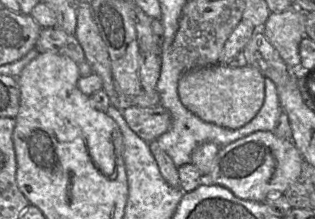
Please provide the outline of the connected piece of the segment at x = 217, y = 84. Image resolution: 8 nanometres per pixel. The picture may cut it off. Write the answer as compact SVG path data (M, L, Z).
M217 64L184 72L178 82L178 96L182 104L203 121L238 129L249 123L261 109L264 88L265 77L251 65L231 67Z

